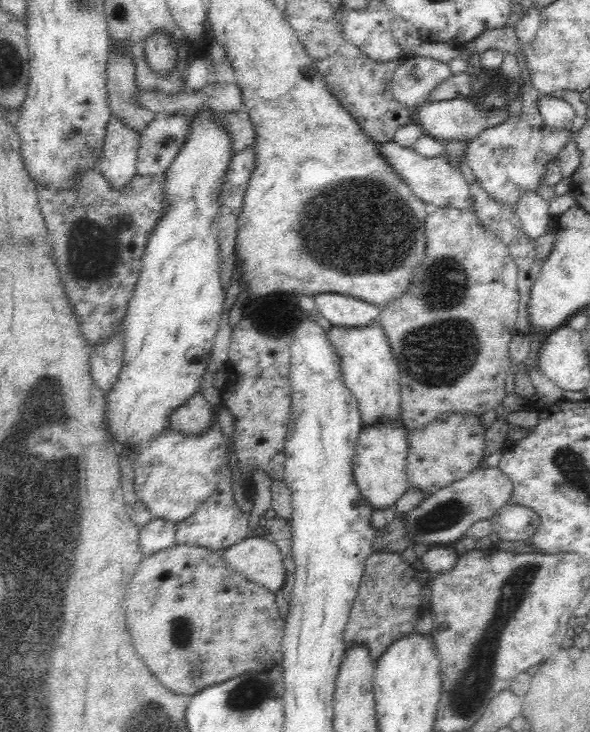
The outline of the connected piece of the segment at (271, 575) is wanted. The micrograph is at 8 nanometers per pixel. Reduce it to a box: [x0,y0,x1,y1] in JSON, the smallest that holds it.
[222,536,286,593]

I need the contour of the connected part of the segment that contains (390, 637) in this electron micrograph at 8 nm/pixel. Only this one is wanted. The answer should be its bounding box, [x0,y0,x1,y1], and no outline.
[343,550,424,662]

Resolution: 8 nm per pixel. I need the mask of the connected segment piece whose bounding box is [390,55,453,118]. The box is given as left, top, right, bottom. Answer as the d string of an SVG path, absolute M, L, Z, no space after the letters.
M406 56L394 73L390 91L415 118L417 110L429 102L429 94L452 74L445 62L427 56Z

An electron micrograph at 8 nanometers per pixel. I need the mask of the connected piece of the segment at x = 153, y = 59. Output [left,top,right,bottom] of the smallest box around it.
[145,33,178,74]

